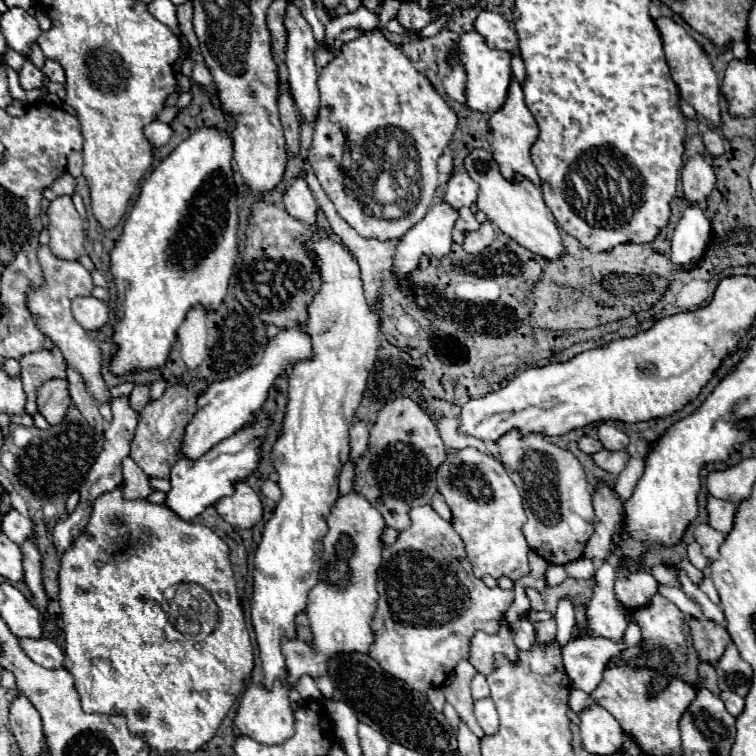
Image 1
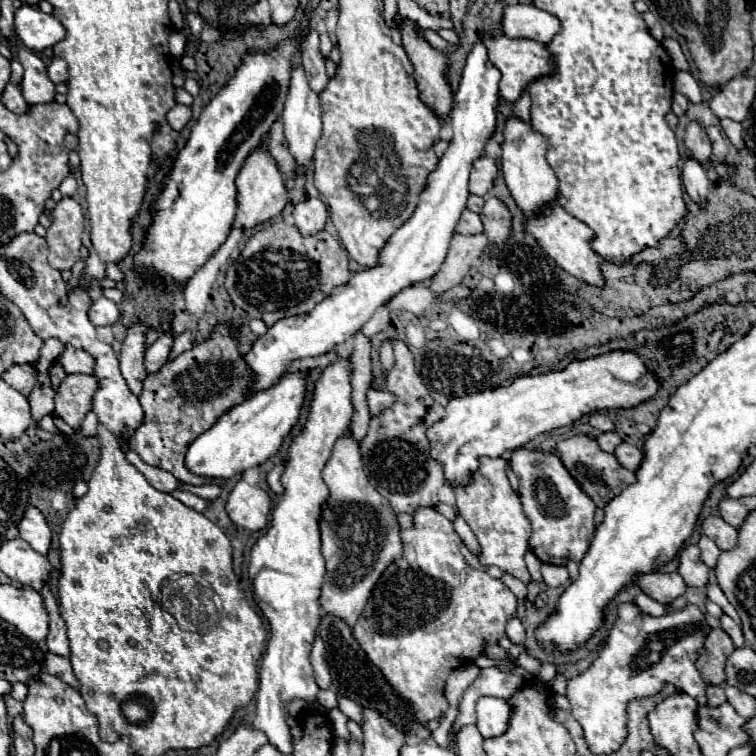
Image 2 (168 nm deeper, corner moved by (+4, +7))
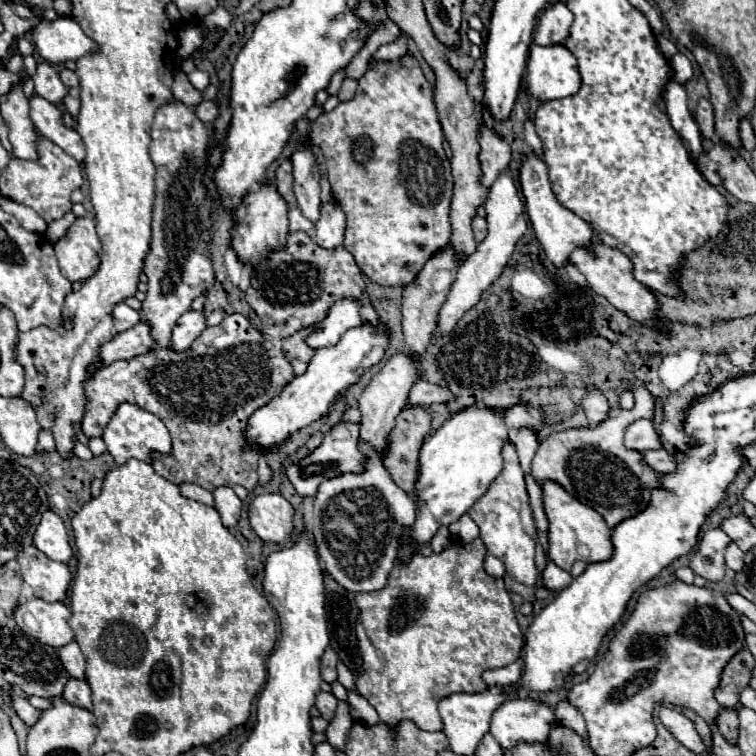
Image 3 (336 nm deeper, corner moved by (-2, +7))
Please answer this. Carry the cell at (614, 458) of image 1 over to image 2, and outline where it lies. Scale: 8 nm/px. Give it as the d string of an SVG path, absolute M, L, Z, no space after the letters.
M620 443L620 447L616 447L614 455L616 455L618 463L622 467L630 469L630 471L636 471L638 465L640 465L640 461L642 461L642 451L636 449L636 447L632 447L632 445L628 445L628 443Z

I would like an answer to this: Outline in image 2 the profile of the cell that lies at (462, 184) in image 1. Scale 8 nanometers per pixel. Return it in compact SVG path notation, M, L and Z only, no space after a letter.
M476 159L470 171L470 193L484 197L492 191L492 183L496 177L496 163L492 159Z

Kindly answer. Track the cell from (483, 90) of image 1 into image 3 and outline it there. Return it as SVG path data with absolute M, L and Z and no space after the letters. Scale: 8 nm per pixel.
M532 45L524 81L528 93L542 101L576 95L580 89L578 61L564 45Z

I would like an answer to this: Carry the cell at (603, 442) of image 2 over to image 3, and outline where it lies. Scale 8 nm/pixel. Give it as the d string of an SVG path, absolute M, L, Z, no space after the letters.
M640 419L636 423L632 423L626 429L626 437L624 437L626 447L630 449L638 449L638 451L646 451L646 449L662 449L662 441L660 435L656 433L652 421L648 419Z

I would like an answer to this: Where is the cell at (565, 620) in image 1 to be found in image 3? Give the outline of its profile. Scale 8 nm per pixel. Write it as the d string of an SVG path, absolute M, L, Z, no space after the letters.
M508 699L494 711L490 733L504 749L512 749L518 743L544 743L554 721L554 711L548 707L536 707L528 699Z

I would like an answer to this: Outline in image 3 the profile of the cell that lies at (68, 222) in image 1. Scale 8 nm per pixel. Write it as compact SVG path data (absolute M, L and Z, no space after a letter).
M80 217L68 229L66 237L54 243L58 267L66 279L86 281L92 277L100 267L100 253L102 243L96 235L94 219Z

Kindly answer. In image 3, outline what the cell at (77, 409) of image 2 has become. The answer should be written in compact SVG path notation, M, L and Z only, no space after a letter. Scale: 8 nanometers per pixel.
M232 313L220 325L208 327L186 351L152 349L146 355L138 355L128 361L114 361L108 367L102 367L98 373L94 373L84 383L88 407L82 421L82 431L86 437L100 437L106 423L110 421L110 415L114 415L114 407L118 403L134 403L162 419L162 423L168 427L172 435L172 455L162 457L164 479L176 485L196 483L200 487L206 487L208 491L214 491L220 485L242 485L252 491L258 485L256 469L262 449L258 445L246 443L246 419L250 419L250 415L258 407L270 403L270 399L274 399L274 395L278 395L278 391L282 391L282 387L290 383L292 377L292 365L286 363L280 345L276 341L264 339L264 335L252 327L248 317Z

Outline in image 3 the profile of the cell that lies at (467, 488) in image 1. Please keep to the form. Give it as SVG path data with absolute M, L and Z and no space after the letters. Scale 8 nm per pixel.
M506 443L502 453L504 453L502 473L492 481L490 489L482 495L482 499L478 499L478 503L470 507L468 515L480 527L480 539L484 541L486 549L504 563L506 573L524 585L536 585L536 577L538 577L538 571L534 565L536 525L534 525L532 509L528 503L524 471L520 467L520 461L512 443Z

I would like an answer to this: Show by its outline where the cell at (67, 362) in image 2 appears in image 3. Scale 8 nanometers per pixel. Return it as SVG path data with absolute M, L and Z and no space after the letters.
M140 321L130 331L118 333L112 341L104 343L100 349L100 357L102 357L102 365L110 365L116 359L132 359L136 355L148 353L150 349L154 349L150 323Z

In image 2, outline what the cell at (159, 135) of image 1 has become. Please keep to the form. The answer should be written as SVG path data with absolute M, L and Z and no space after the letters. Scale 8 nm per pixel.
M184 105L172 107L172 111L168 111L168 115L166 115L166 123L174 131L180 131L188 121L190 121L190 107L184 107Z

